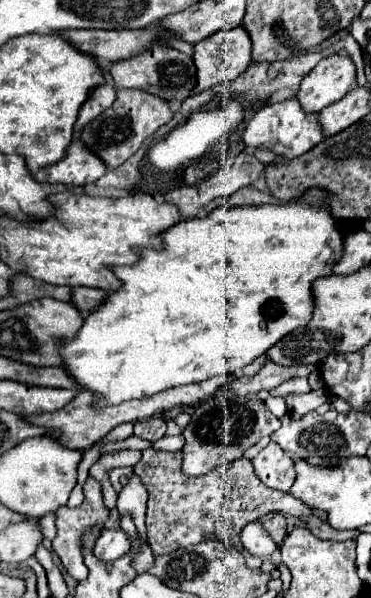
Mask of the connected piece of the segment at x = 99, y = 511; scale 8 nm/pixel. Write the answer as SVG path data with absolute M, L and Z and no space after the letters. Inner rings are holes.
M87 478L85 486L83 486L83 504L77 506L77 508L61 508L57 510L57 538L53 540L53 550L55 554L59 556L59 560L63 562L67 574L75 580L75 582L83 582L87 578L87 566L83 562L83 556L79 554L79 534L83 530L87 530L87 526L93 526L93 524L103 524L107 520L107 514L109 510L105 508L103 504L103 496L101 496L101 484L95 480L95 478Z

